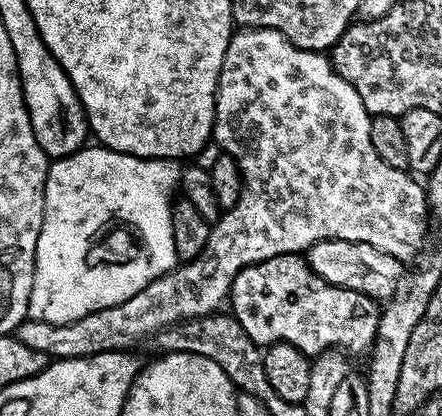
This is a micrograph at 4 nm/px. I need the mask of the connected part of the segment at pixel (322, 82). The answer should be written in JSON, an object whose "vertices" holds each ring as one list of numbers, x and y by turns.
{"vertices":[[275,29,235,32,220,67,212,141,238,165,242,191,237,203,213,222,208,243,204,243,196,259,175,264,169,273,154,278,144,291,132,295,132,299,116,307,104,307,104,311,92,311,92,315,84,315,84,319,63,325,21,321,16,330,18,341,24,343,24,347,44,351,44,355,60,361,130,351,137,341,138,344,145,342,147,337,153,337,177,321,221,310,236,275,244,267,276,255,301,254,318,241,344,239,368,243,403,263,409,262,409,257,426,237,426,190,414,182,417,180,407,170,388,167,388,163,376,155,370,134,371,116,360,95,356,95,356,87,334,71,334,64,325,52,296,47]]}

